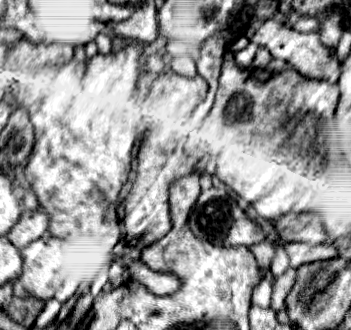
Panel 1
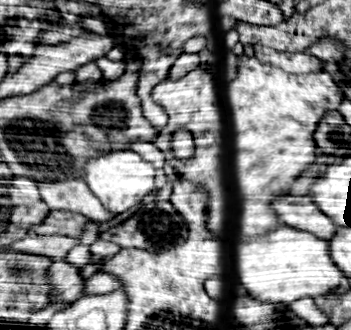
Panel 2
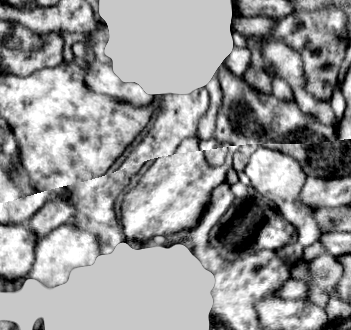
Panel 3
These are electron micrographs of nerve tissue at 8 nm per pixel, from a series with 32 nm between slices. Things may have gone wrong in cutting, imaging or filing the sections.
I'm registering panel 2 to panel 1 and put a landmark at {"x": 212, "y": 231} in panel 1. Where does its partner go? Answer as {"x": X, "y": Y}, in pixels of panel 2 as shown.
{"x": 167, "y": 237}

